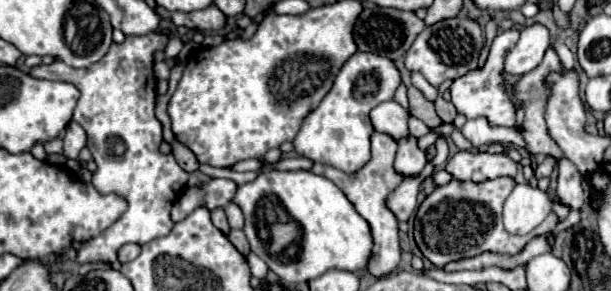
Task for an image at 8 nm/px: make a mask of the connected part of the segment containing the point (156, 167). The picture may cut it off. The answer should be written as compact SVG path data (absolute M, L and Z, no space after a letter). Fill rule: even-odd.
M151 32L145 36L127 36L123 44L111 44L109 52L101 62L77 70L71 68L63 62L53 62L51 66L35 66L29 70L33 78L41 80L59 80L59 82L69 82L81 92L81 100L77 102L77 108L73 112L73 120L83 126L87 134L87 148L97 164L97 170L93 172L91 184L99 194L117 194L127 202L127 210L99 236L83 240L79 250L77 250L77 262L87 264L87 262L115 262L117 260L117 250L123 244L135 242L135 244L147 244L153 238L167 236L173 228L171 222L171 206L179 198L181 190L187 186L189 174L175 162L173 156L165 156L159 152L159 144L163 140L161 136L161 122L155 118L155 96L157 96L157 82L153 76L153 52L163 50L167 44L167 36L159 32Z

